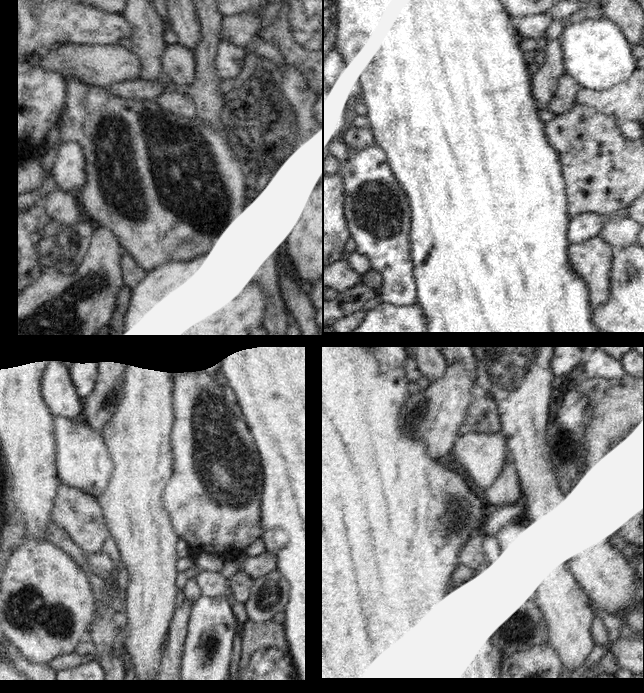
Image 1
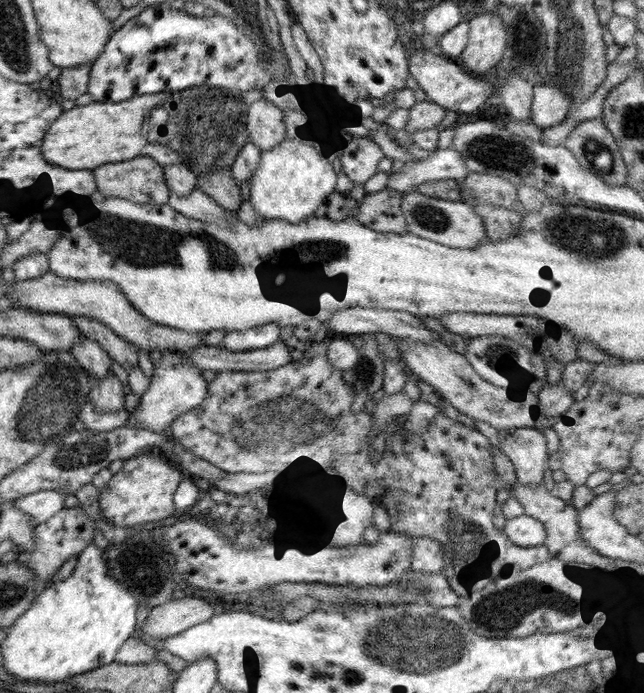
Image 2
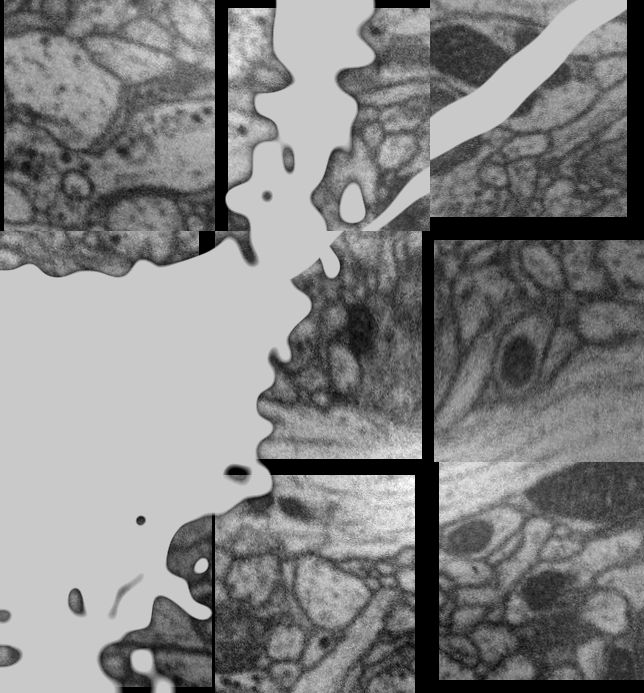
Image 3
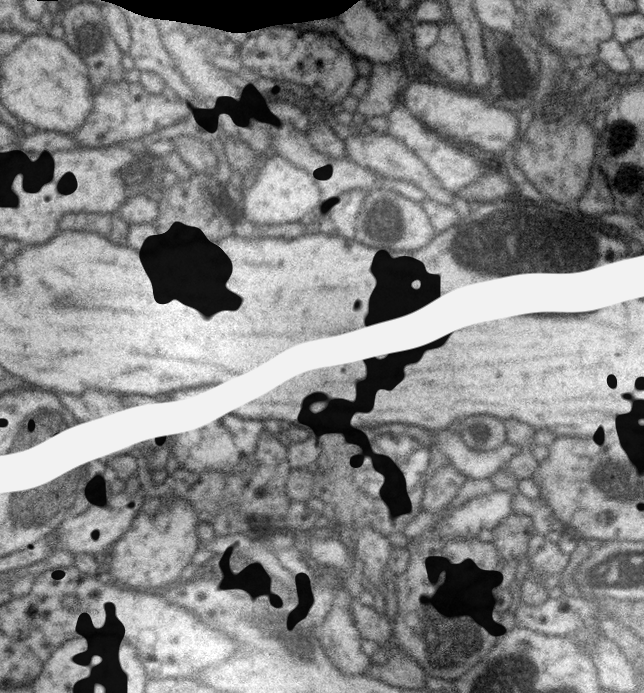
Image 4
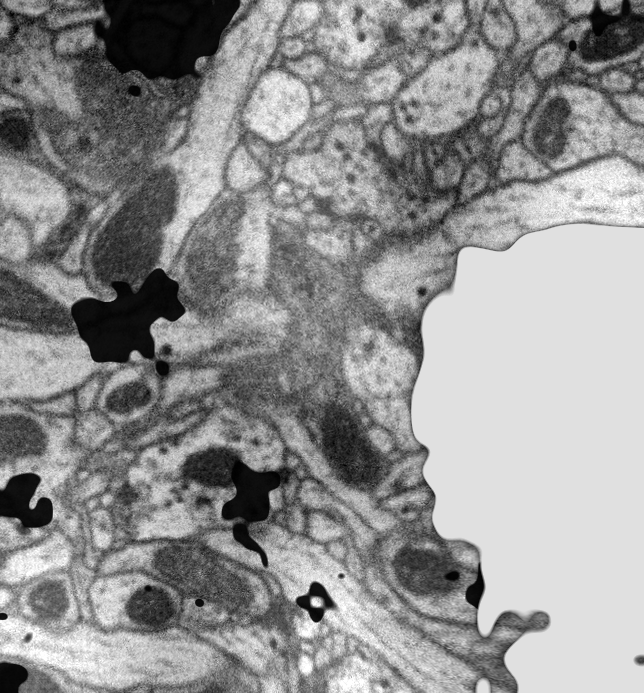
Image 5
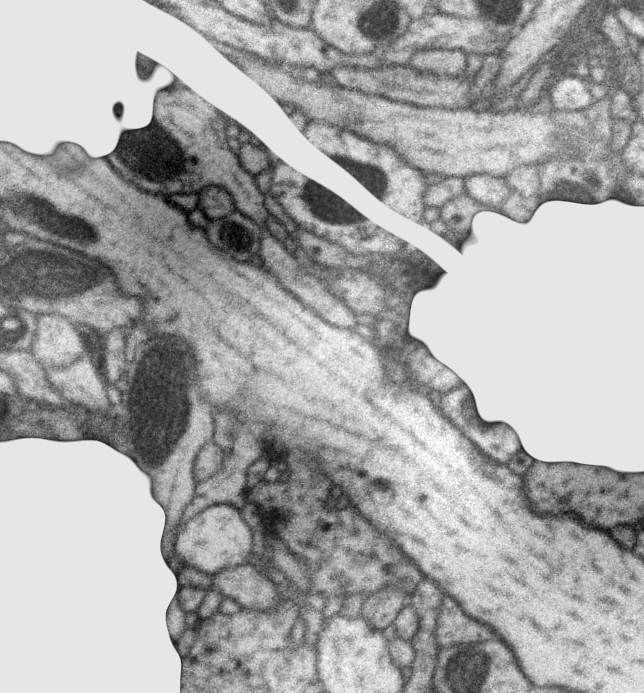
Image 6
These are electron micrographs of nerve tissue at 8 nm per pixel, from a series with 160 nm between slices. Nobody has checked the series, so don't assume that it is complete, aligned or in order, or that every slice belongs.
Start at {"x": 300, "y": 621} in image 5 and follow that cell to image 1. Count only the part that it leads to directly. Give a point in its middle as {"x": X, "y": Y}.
{"x": 69, "y": 172}

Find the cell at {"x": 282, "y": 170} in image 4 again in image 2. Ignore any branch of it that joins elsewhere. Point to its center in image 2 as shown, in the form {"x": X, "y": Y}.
{"x": 291, "y": 182}

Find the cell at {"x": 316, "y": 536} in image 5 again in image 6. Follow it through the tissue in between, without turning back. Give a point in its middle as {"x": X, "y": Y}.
{"x": 490, "y": 190}

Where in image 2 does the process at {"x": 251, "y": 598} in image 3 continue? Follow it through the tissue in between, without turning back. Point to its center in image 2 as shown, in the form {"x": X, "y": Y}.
{"x": 222, "y": 186}

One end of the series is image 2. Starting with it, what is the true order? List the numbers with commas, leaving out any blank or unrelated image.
2, 3, 4, 1, 6, 5

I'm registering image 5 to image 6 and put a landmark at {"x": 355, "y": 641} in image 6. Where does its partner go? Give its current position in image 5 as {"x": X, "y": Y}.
{"x": 443, "y": 103}

